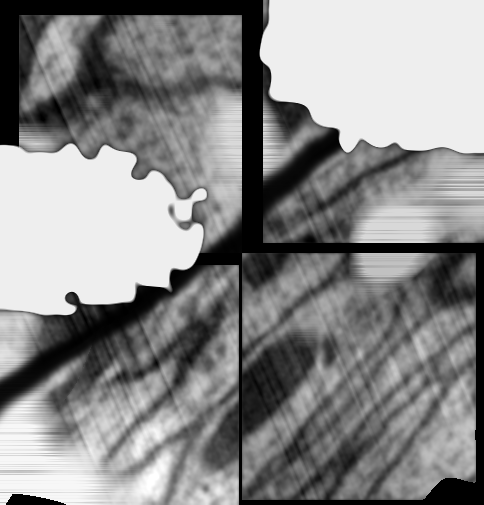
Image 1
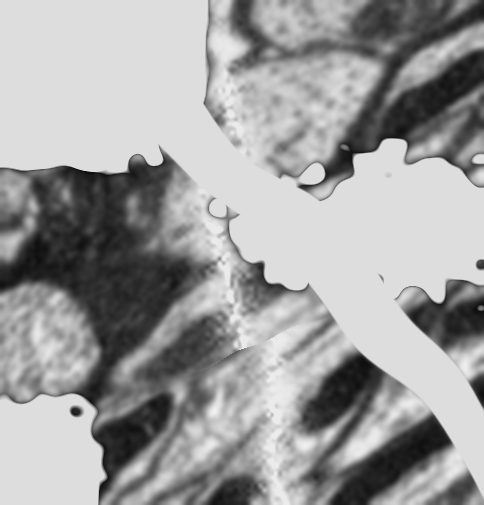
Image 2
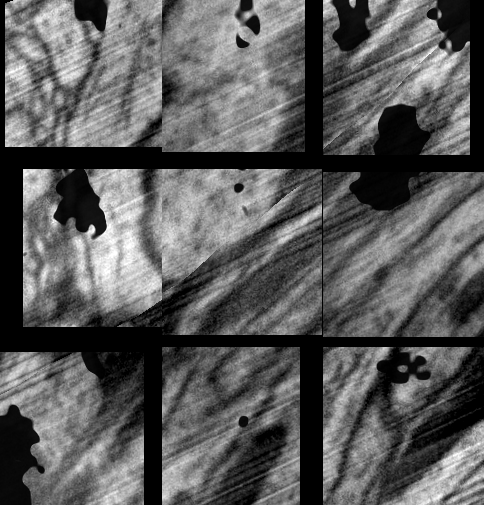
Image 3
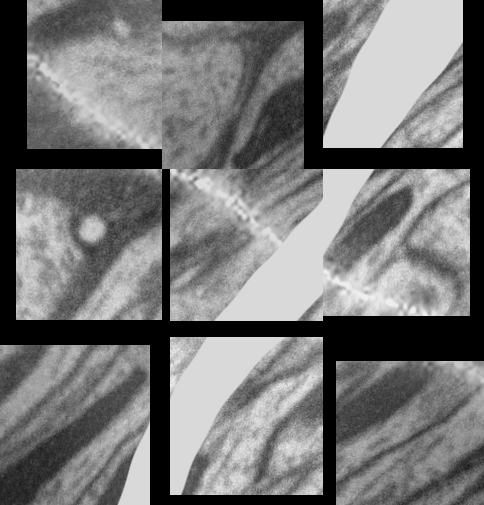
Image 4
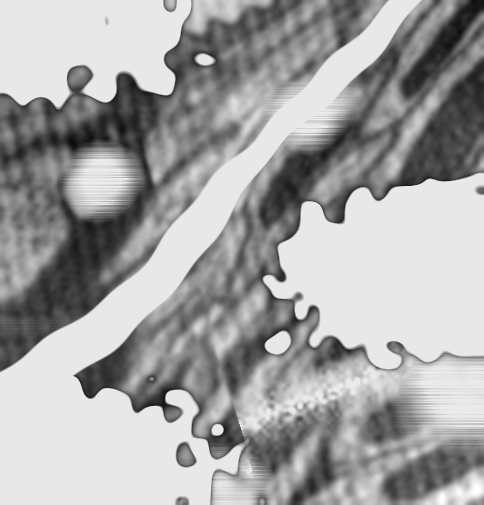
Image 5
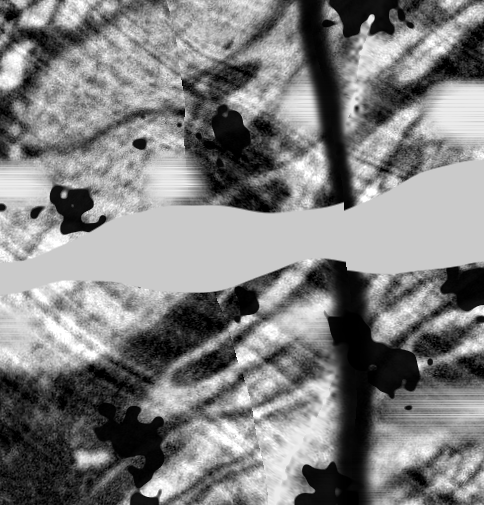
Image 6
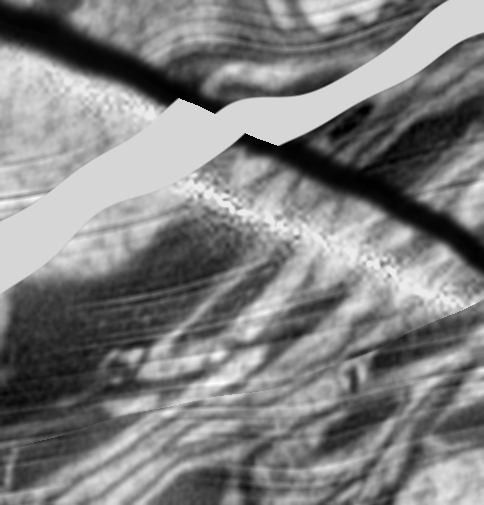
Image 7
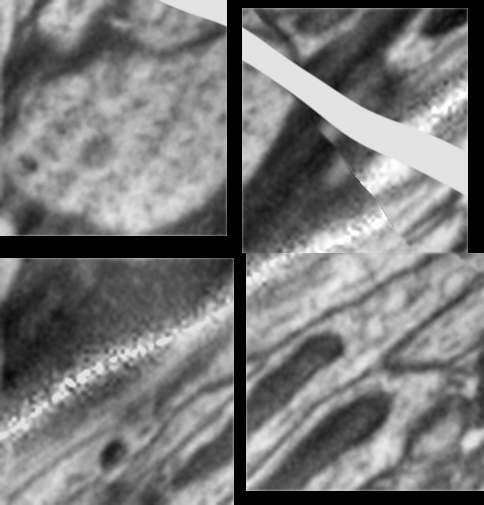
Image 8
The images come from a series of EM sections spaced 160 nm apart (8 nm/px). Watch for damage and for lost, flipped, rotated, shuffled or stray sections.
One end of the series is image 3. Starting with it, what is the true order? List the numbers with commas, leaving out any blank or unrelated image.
3, 2, 4, 1, 8, 6, 7, 5

